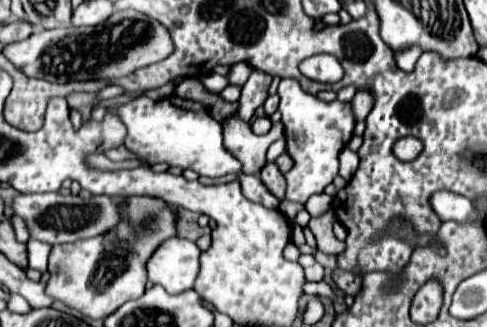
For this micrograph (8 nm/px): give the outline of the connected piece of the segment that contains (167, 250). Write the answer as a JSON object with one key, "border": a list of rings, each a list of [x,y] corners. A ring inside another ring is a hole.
{"border":[[[168,238],[146,264],[146,274],[152,284],[160,284],[168,294],[180,294],[194,286],[200,270],[200,250],[192,240]]]}

